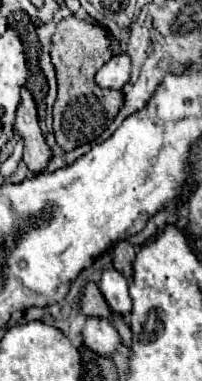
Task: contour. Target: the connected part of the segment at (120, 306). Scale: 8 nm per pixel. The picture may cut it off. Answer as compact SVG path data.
M114 267L106 269L102 273L102 279L98 281L98 287L114 315L120 315L120 317L130 315L132 299L128 295L128 281L124 279L122 273L114 271Z

